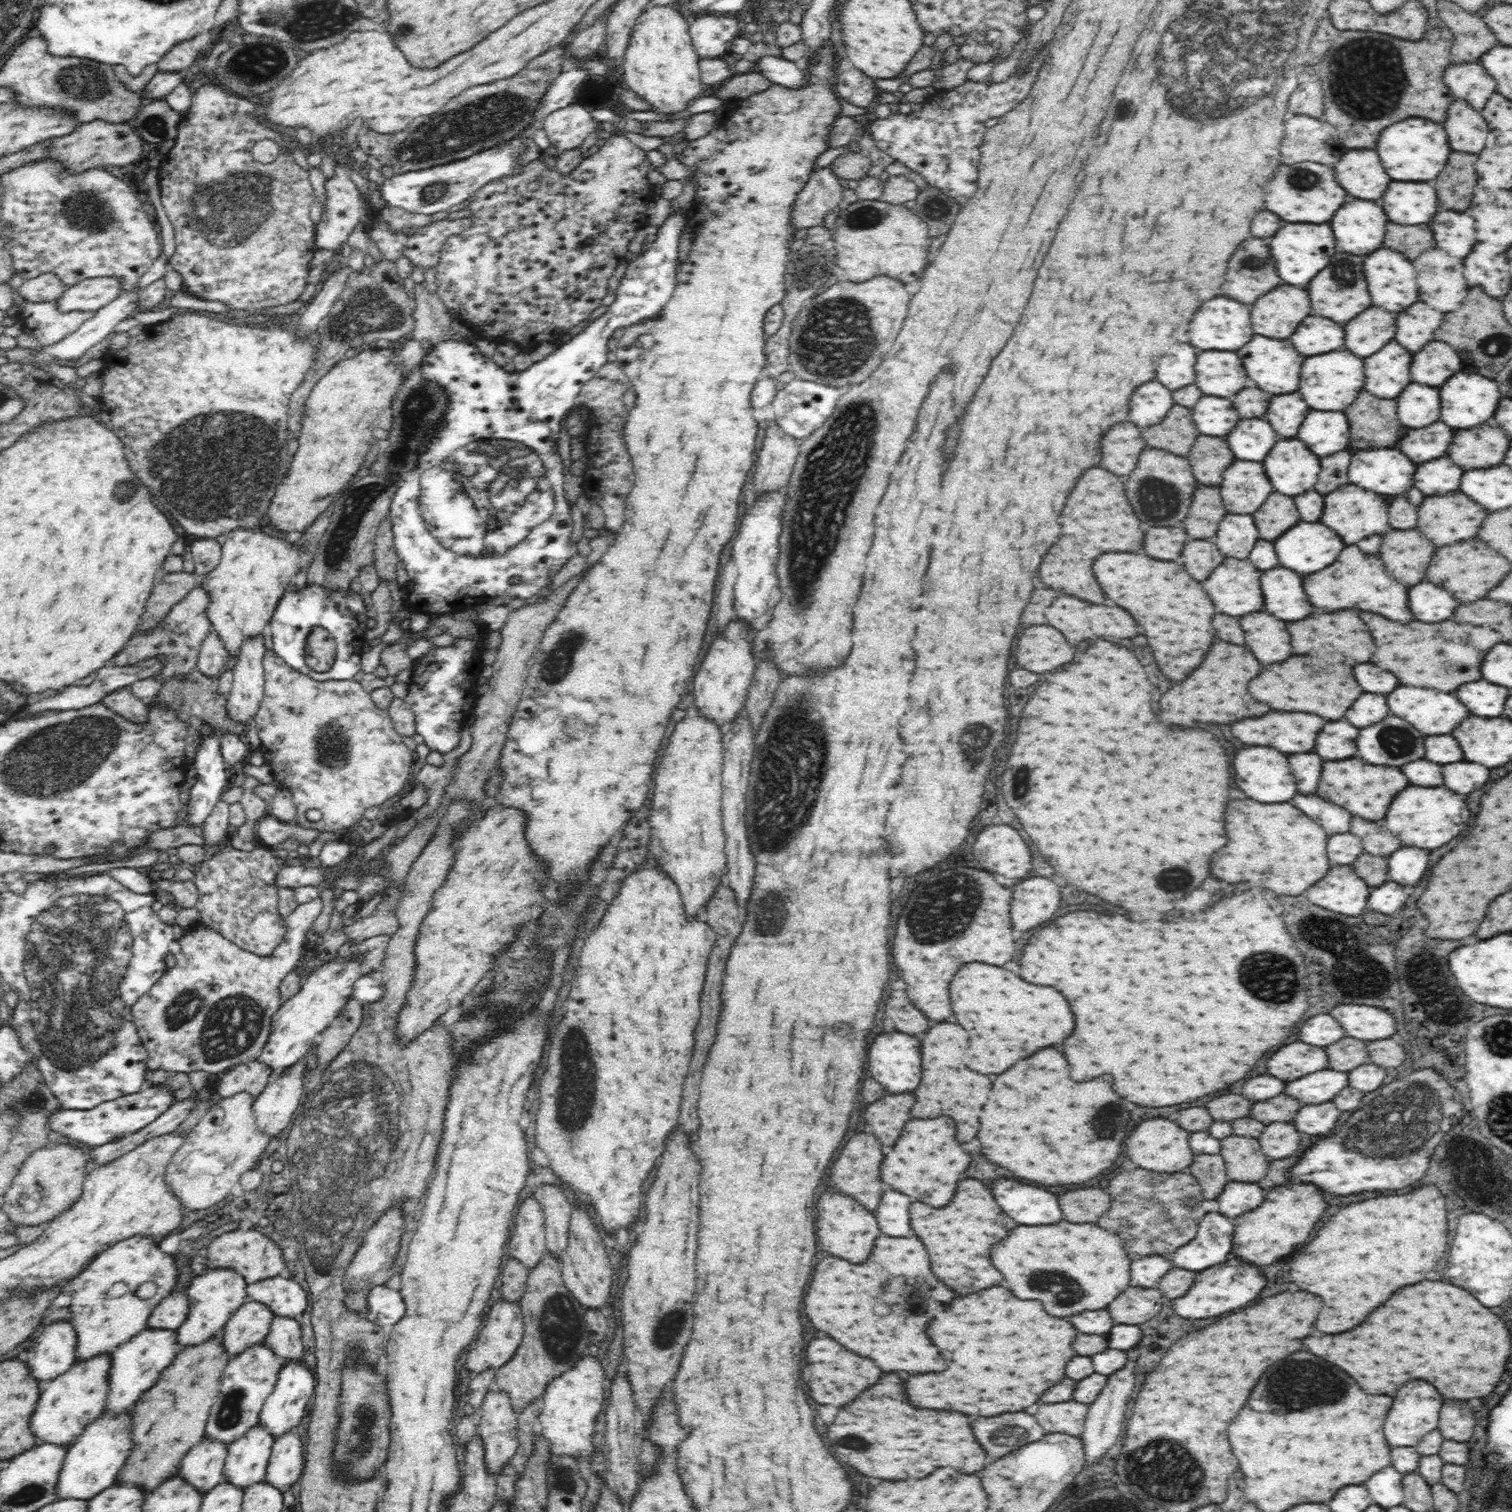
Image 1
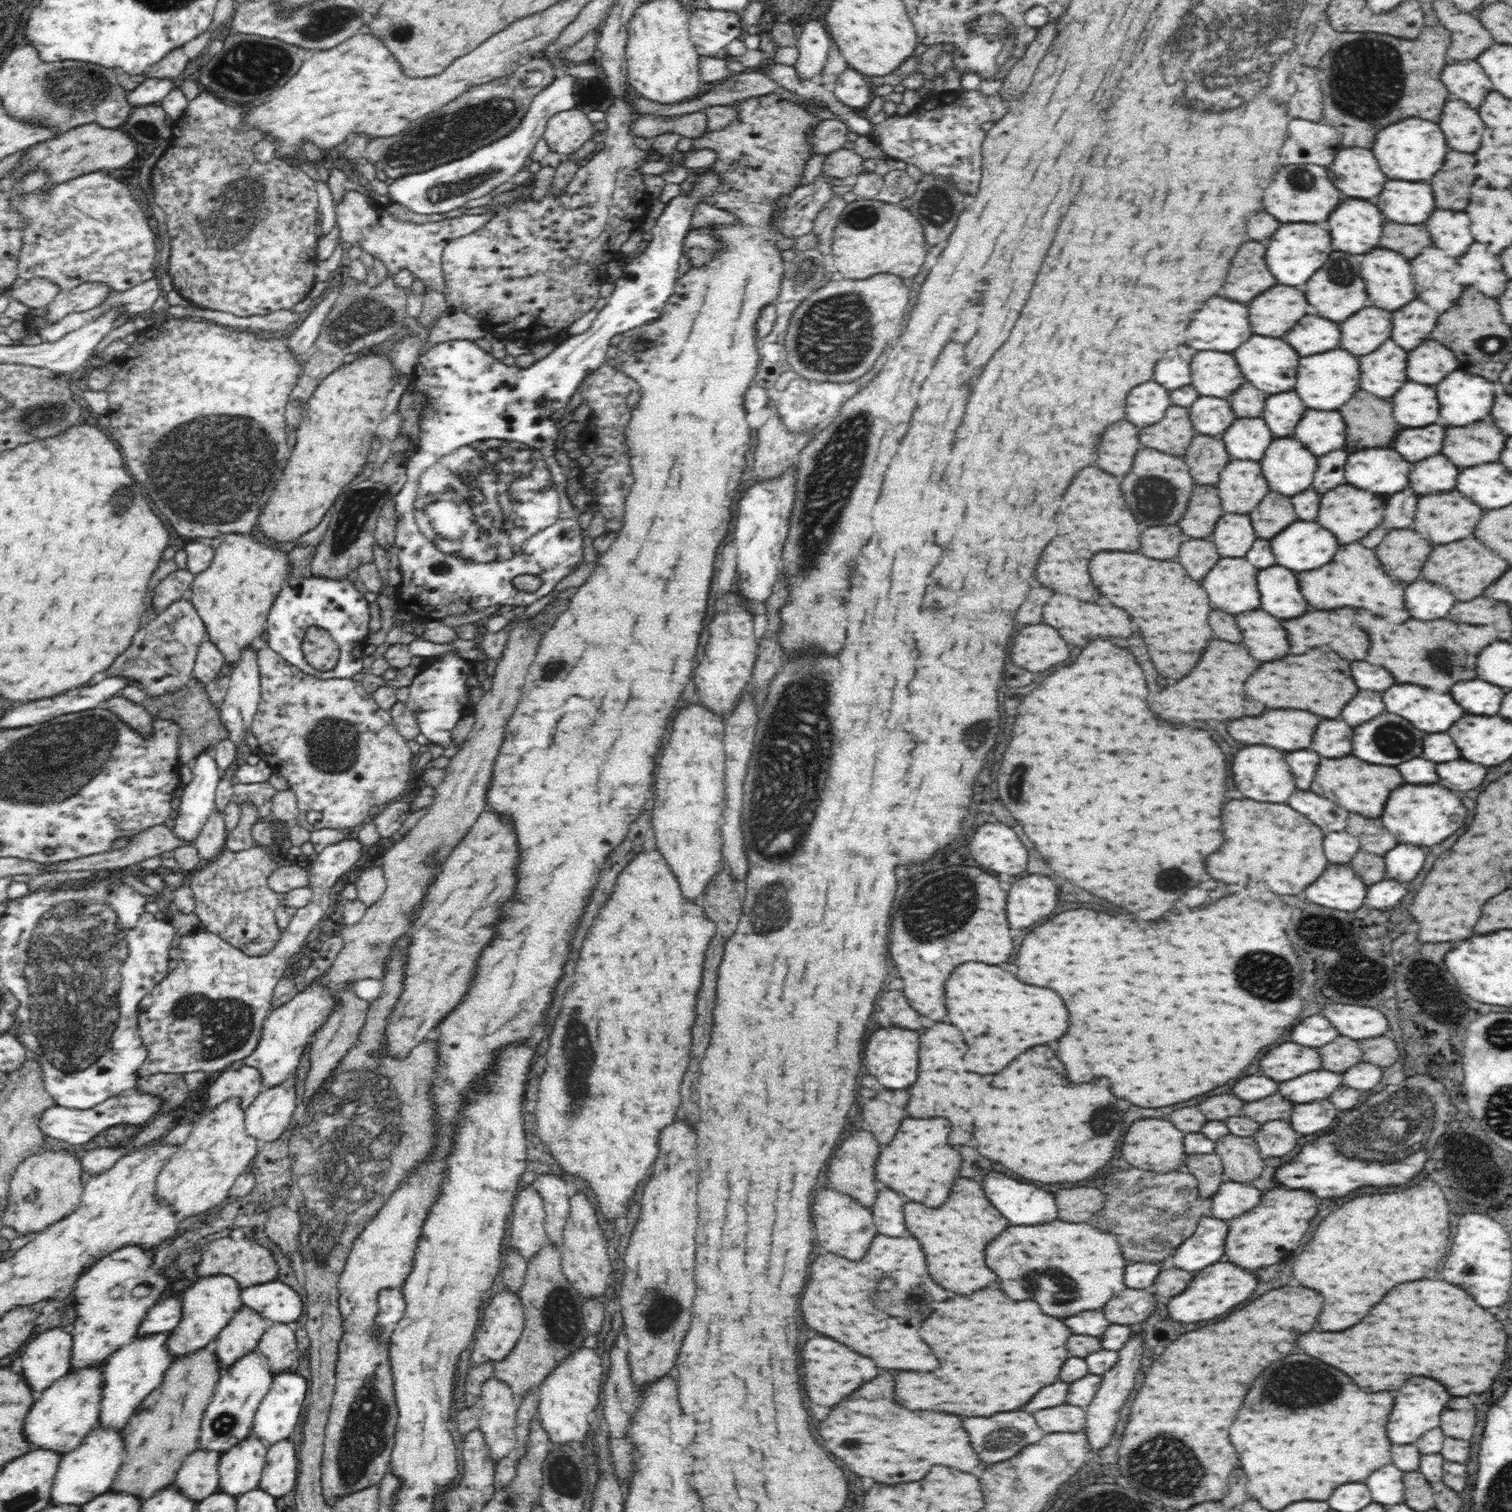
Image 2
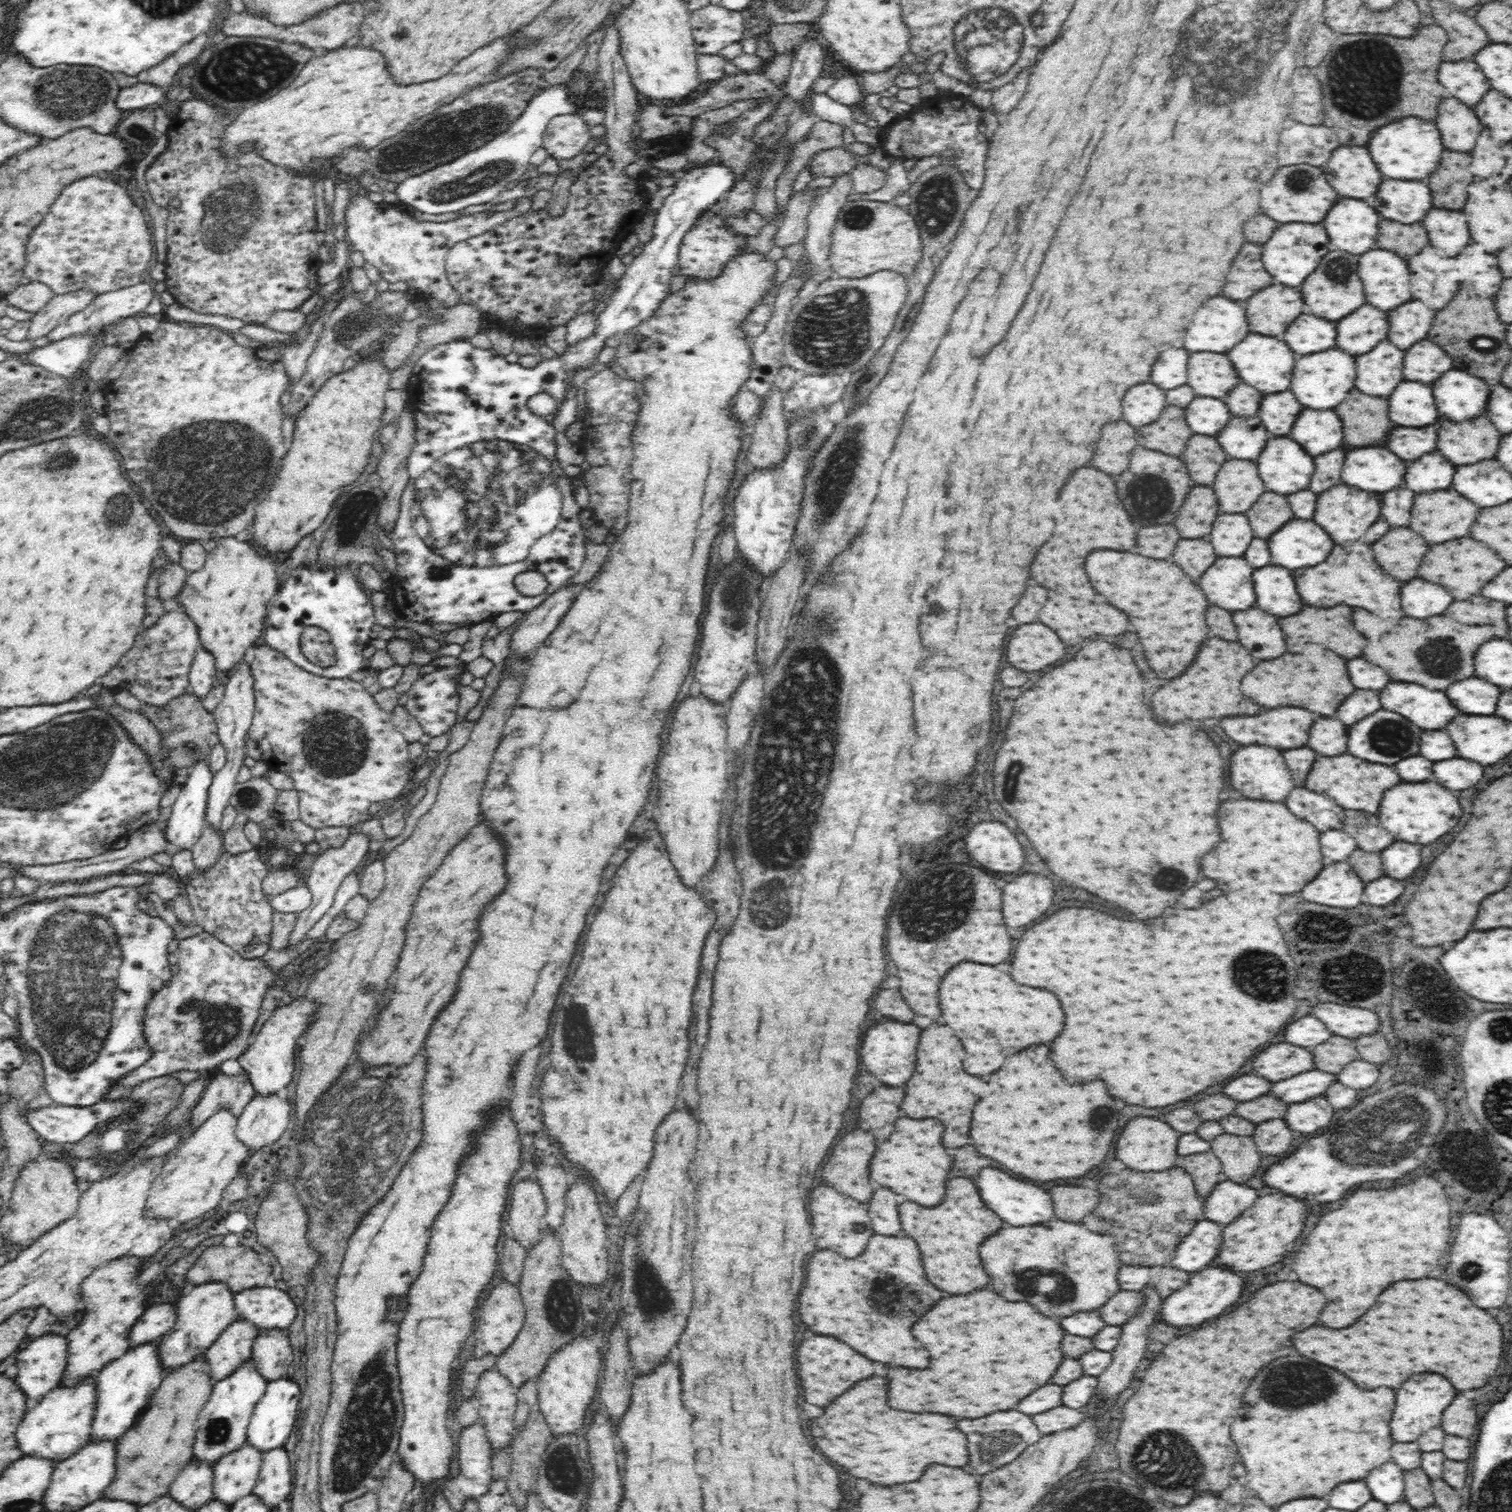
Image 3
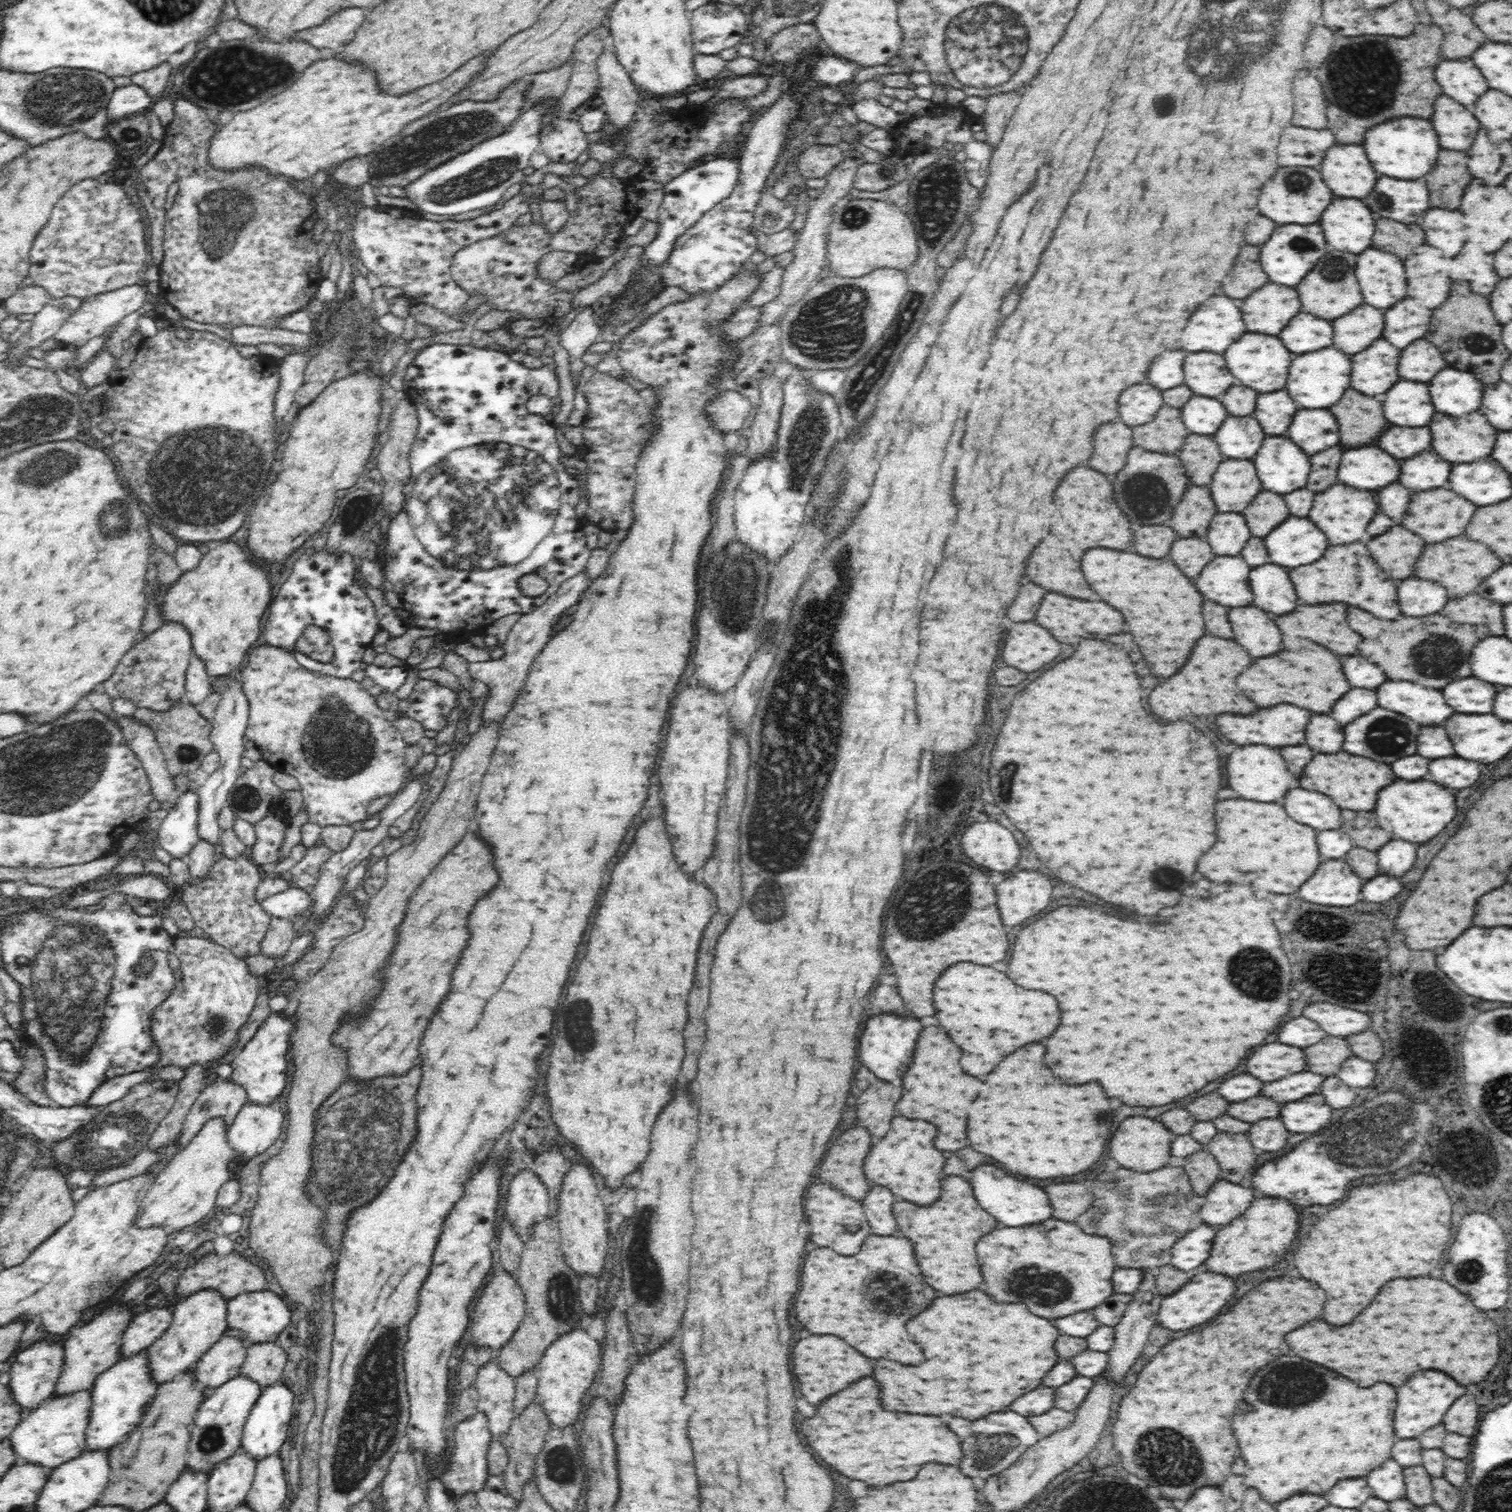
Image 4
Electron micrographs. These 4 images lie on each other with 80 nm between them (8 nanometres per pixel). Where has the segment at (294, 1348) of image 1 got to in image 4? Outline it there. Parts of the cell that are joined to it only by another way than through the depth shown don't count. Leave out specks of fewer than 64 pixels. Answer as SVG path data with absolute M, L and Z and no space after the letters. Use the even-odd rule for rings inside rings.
M274 1340L252 1344L246 1349L246 1358L239 1368L240 1373L257 1382L262 1389L280 1382L282 1369L288 1360L287 1354Z

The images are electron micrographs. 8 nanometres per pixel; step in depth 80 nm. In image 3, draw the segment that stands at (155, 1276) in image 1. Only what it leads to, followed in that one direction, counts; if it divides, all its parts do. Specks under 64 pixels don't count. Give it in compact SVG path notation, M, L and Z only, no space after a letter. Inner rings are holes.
M120 1256L106 1266L98 1268L90 1278L82 1282L82 1300L86 1304L86 1314L84 1320L66 1336L67 1363L63 1372L62 1385L73 1386L80 1380L88 1378L112 1360L120 1358L129 1348L128 1337L131 1326L140 1318L140 1314L146 1310L145 1300L124 1300L124 1298L146 1298L150 1292L150 1286L140 1286L138 1276L140 1274L130 1274L140 1270L140 1258L134 1256Z

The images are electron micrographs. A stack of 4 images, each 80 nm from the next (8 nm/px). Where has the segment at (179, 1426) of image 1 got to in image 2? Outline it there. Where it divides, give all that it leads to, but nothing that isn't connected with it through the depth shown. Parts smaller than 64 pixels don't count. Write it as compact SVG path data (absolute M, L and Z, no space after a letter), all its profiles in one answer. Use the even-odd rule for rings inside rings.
M210 1347L200 1348L172 1361L160 1388L144 1400L144 1404L136 1410L136 1416L132 1416L122 1432L126 1458L110 1490L150 1498L174 1482L182 1460L199 1448L201 1418L221 1374L217 1356Z

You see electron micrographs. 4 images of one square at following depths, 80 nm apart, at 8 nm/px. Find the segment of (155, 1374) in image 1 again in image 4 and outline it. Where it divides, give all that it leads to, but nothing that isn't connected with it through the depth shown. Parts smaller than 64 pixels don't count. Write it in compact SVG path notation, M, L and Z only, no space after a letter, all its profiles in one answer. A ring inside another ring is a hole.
M147 1349L130 1358L121 1358L102 1372L90 1390L92 1404L86 1429L87 1450L108 1450L124 1442L142 1422L144 1408L154 1400L157 1388L158 1384L153 1381L148 1366Z

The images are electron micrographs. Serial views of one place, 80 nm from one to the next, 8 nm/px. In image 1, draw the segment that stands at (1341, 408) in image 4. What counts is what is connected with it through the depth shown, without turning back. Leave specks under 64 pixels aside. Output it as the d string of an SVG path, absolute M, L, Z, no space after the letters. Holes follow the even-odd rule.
M1360 392L1344 414L1350 422L1350 448L1388 448L1400 440L1404 430L1396 416L1396 400L1380 400L1368 392ZM1388 436L1392 442L1384 442Z

